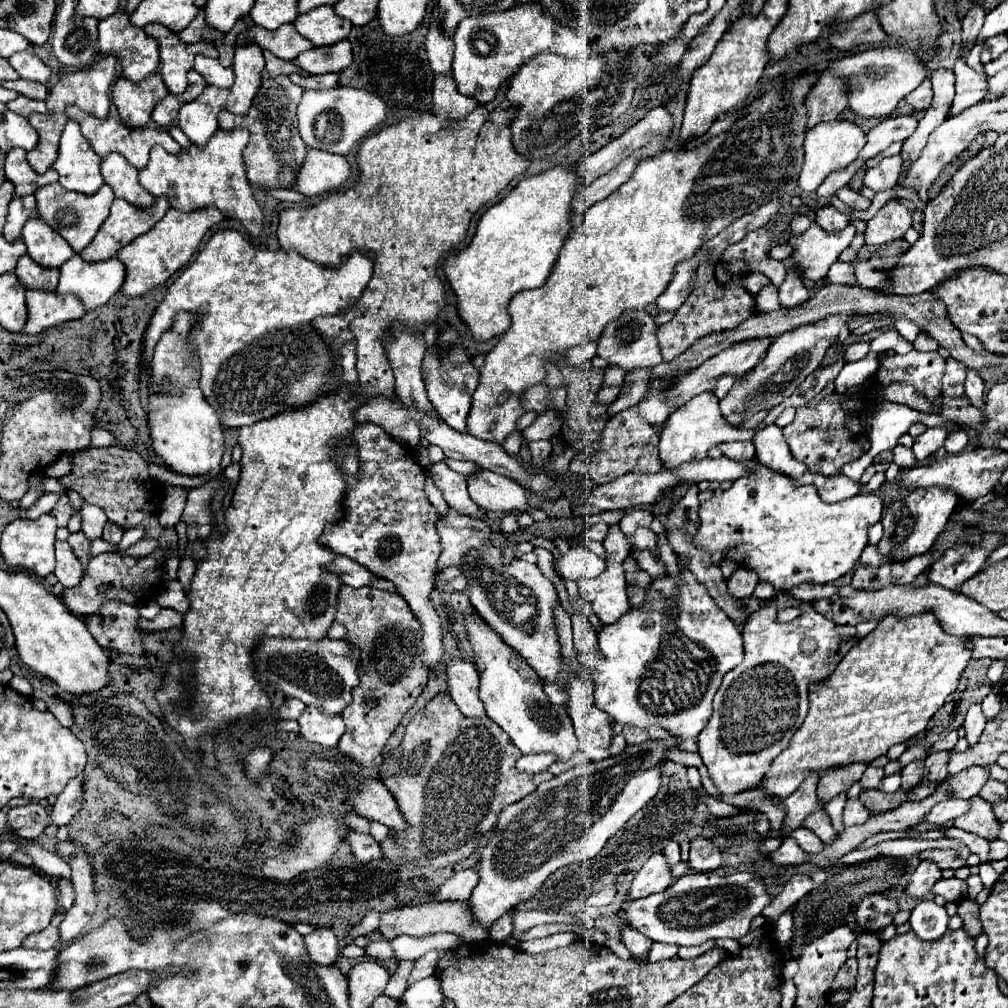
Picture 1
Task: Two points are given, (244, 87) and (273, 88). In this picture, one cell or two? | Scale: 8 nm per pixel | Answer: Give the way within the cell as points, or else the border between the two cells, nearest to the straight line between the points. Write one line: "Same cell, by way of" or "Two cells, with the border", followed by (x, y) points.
Two cells, with the border (218, 128), (218, 116), (221, 109), (228, 109), (231, 113), (237, 115), (246, 115), (249, 112), (263, 77)

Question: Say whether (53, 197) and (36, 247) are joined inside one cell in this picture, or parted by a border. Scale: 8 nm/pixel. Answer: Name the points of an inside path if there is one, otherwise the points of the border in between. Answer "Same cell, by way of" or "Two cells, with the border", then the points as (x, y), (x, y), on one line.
Two cells, with the border (38, 214), (47, 225), (50, 225), (62, 237), (62, 240), (66, 241), (66, 244), (70, 245), (74, 252)

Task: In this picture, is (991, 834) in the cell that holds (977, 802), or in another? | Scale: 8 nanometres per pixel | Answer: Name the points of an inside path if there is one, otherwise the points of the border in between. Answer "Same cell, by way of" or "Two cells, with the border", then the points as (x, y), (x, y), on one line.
Same cell, by way of (988, 819)

